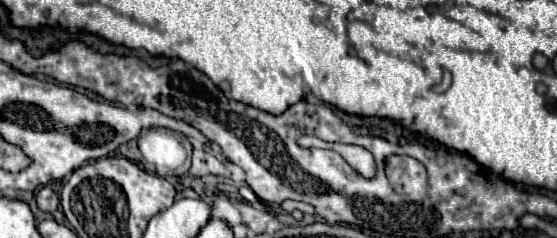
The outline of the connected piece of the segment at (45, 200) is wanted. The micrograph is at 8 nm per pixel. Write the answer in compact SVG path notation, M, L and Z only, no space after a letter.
M41 187L35 193L35 201L37 201L39 209L45 213L53 213L59 207L59 197L57 197L57 193L51 191L51 187Z

